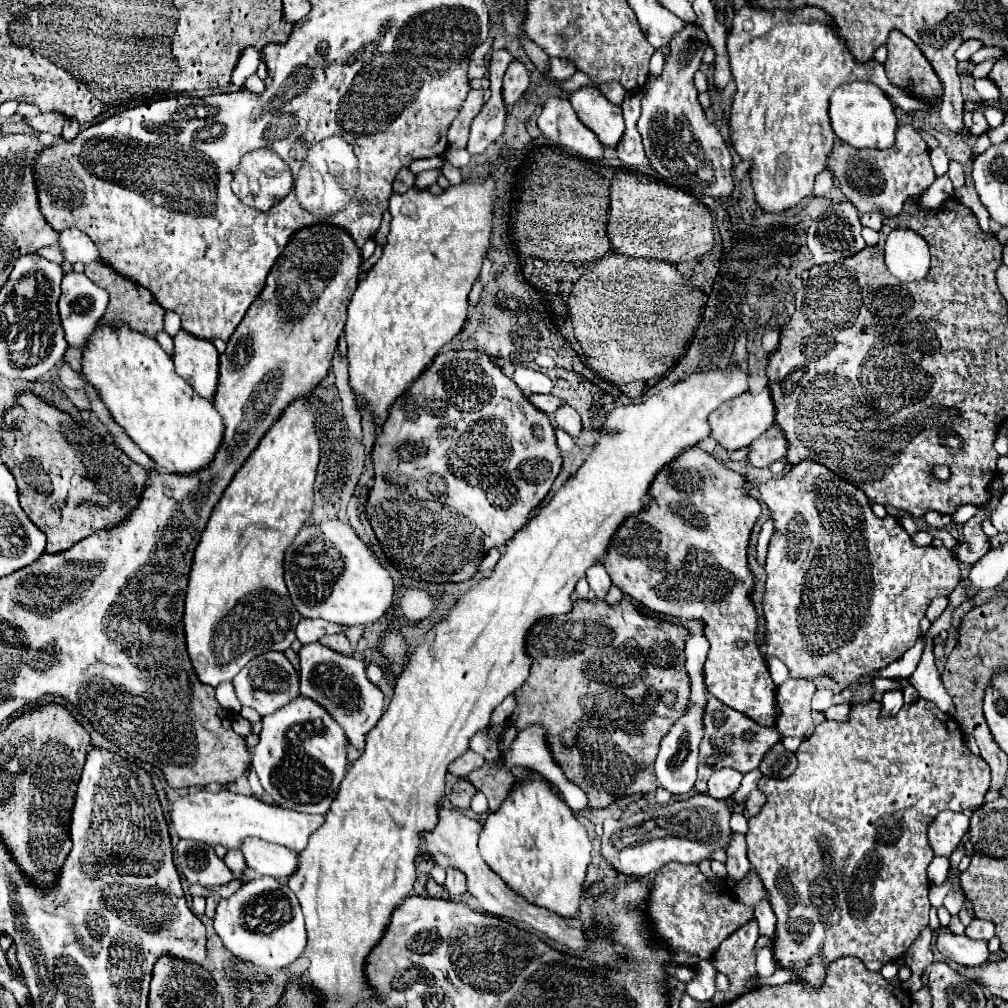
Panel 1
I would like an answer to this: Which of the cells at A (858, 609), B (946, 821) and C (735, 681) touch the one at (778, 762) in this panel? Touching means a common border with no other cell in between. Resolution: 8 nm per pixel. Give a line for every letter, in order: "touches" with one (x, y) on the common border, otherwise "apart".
A: apart
B: apart
C: apart

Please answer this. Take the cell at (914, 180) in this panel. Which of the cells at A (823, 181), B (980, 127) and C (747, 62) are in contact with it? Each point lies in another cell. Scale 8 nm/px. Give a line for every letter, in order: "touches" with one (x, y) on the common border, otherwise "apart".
A: touches (831, 176)
B: apart
C: touches (827, 157)

